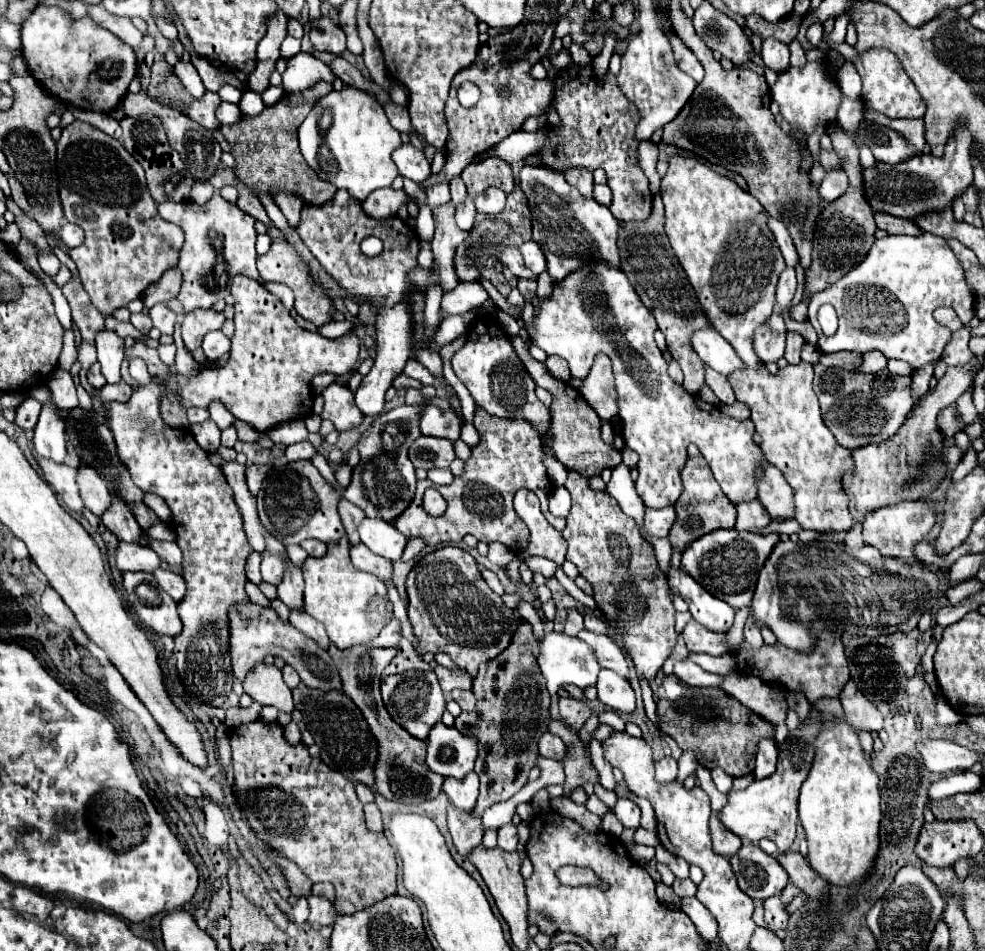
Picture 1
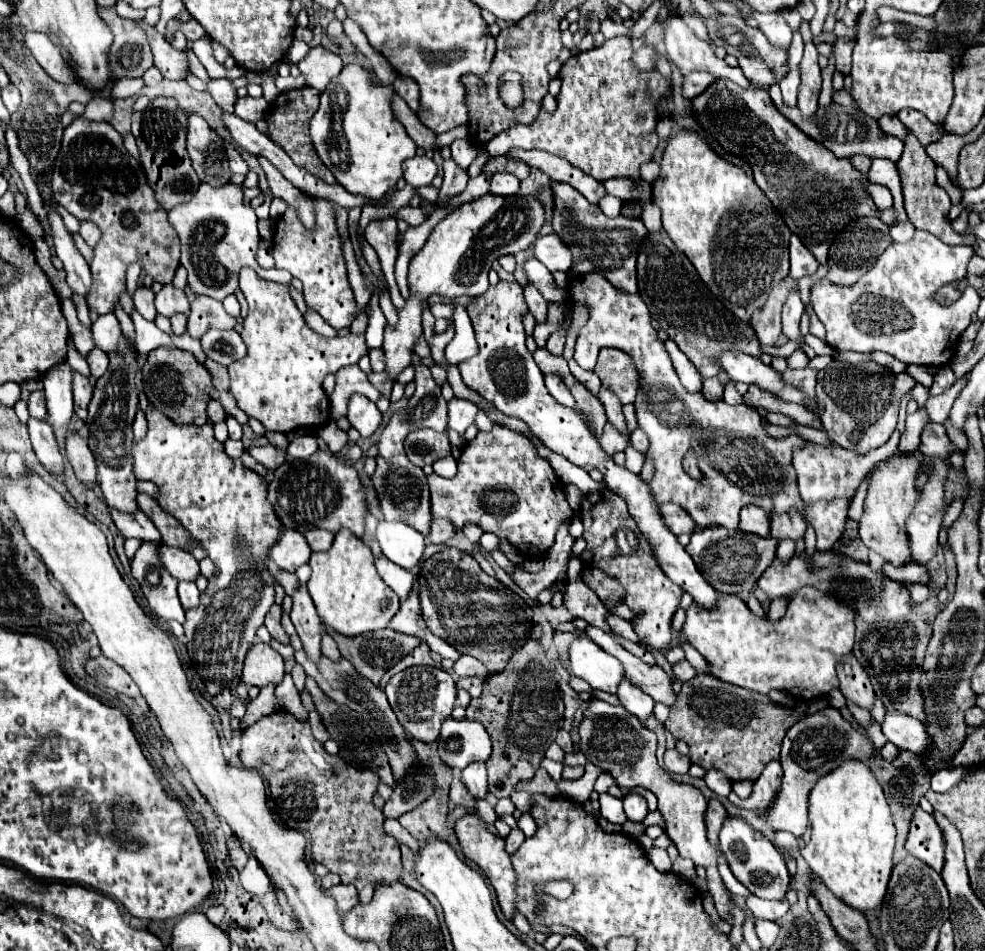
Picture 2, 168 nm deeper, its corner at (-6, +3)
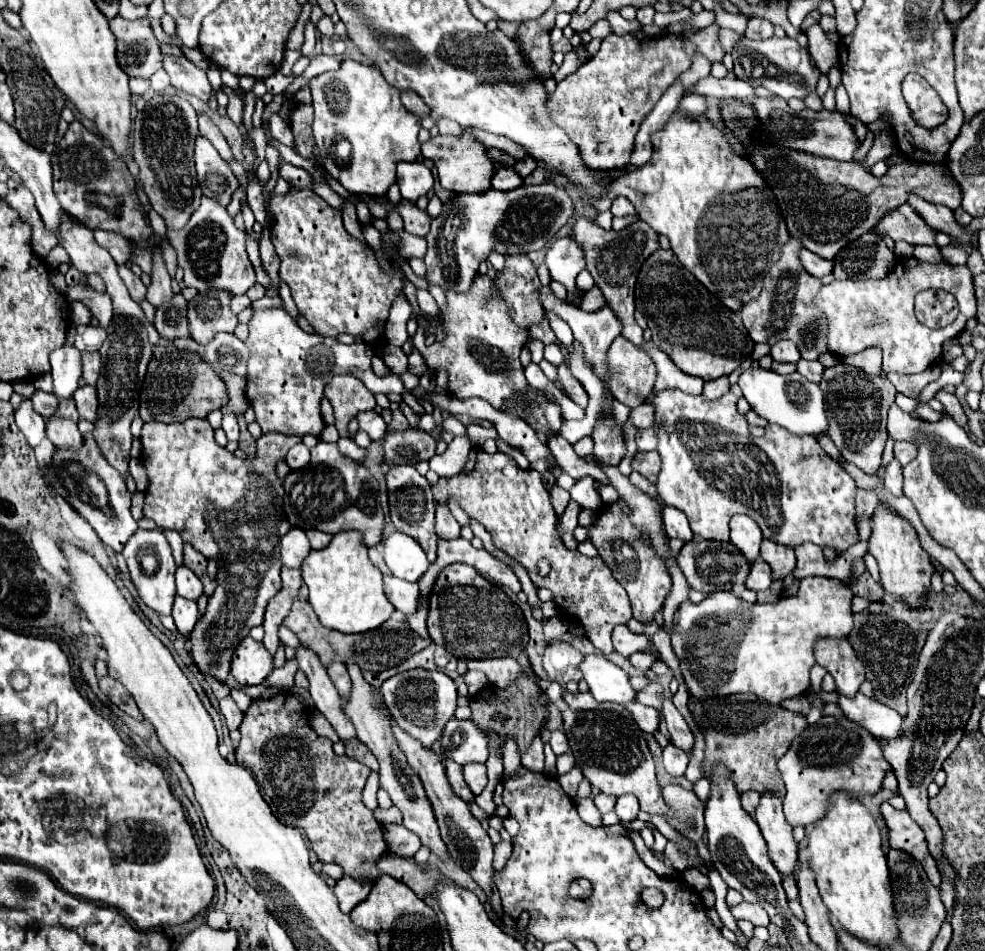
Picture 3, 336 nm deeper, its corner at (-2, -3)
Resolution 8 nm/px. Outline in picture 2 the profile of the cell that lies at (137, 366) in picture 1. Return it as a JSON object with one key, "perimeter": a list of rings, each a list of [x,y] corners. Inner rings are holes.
{"perimeter":[[[137,311],[131,313],[131,319],[133,319],[133,323],[135,323],[135,333],[137,333],[135,345],[137,345],[139,357],[141,357],[143,361],[147,359],[149,351],[153,351],[153,349],[157,349],[157,347],[161,346],[173,346],[171,337],[168,334],[159,331],[155,323],[145,321]]]}

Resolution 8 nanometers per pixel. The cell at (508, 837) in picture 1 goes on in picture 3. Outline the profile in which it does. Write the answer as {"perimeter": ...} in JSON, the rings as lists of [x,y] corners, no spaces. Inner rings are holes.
{"perimeter":[[[501,841],[499,845],[495,845],[495,857],[493,857],[493,869],[501,871],[507,863],[507,859],[511,857],[511,843]]]}

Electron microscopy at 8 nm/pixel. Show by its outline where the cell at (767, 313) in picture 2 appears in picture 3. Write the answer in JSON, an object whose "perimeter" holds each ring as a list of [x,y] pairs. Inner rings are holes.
{"perimeter":[[[789,237],[789,241],[781,247],[781,259],[769,269],[763,291],[757,299],[745,303],[739,311],[741,321],[745,329],[749,331],[751,339],[755,343],[767,343],[773,345],[779,339],[791,339],[799,345],[799,351],[807,355],[807,361],[817,361],[821,353],[827,353],[827,321],[817,311],[813,299],[823,287],[823,283],[815,277],[811,277],[801,261],[799,251],[803,249],[803,243],[795,237]]]}

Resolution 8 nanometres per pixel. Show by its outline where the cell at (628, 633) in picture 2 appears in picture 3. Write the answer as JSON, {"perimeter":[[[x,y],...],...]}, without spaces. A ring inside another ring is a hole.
{"perimeter":[[[617,625],[612,632],[612,643],[617,653],[629,657],[631,653],[637,651],[649,651],[651,649],[651,641],[645,635],[637,635],[631,633],[627,625]]]}

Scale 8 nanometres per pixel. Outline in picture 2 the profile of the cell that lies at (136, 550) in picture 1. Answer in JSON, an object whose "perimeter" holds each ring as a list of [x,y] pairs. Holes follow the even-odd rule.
{"perimeter":[[[161,545],[157,549],[159,561],[163,565],[163,569],[167,569],[175,579],[185,579],[185,581],[195,581],[199,575],[199,563],[197,559],[179,549],[179,547],[169,547],[169,545]]]}

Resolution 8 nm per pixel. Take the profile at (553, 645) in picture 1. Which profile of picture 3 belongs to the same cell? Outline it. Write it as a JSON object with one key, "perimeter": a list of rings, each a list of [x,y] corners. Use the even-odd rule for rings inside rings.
{"perimeter":[[[587,655],[581,663],[581,671],[585,681],[589,683],[589,691],[597,701],[609,701],[627,705],[633,703],[637,691],[633,689],[629,675],[605,659],[605,655]]]}

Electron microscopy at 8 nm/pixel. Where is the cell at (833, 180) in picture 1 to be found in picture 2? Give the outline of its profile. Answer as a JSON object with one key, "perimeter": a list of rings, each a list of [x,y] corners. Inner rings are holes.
{"perimeter":[[[870,184],[867,187],[867,191],[871,194],[875,205],[880,211],[893,206],[893,197],[887,187],[879,184]]]}

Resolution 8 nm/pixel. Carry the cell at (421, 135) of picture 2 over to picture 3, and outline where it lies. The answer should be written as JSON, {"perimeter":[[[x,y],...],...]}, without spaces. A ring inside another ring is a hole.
{"perimeter":[[[463,129],[461,135],[437,135],[431,137],[427,143],[421,145],[423,157],[429,157],[437,171],[439,181],[447,191],[453,193],[483,193],[491,189],[491,177],[493,177],[493,163],[489,157],[489,147],[481,143],[471,129]]]}

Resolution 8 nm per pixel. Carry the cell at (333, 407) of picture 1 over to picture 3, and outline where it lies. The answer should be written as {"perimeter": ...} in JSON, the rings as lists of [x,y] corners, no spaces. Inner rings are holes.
{"perimeter":[[[363,411],[363,413],[357,415],[357,419],[359,419],[359,429],[367,431],[373,441],[381,439],[385,435],[385,431],[387,431],[387,425],[385,425],[383,417],[379,413],[375,413],[375,411]]]}

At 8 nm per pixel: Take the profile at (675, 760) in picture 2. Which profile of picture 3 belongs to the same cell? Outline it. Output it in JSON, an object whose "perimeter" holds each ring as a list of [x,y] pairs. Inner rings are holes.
{"perimeter":[[[667,745],[663,749],[663,765],[667,769],[669,775],[673,777],[681,777],[687,769],[687,763],[689,763],[689,755],[683,753],[681,749],[675,749],[675,745]]]}

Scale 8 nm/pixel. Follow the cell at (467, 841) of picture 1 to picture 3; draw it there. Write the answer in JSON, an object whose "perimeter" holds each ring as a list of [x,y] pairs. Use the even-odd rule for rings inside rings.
{"perimeter":[[[445,759],[445,765],[447,765],[447,777],[449,777],[449,783],[451,783],[453,791],[455,791],[461,799],[465,799],[467,803],[471,803],[475,797],[473,797],[471,789],[467,787],[467,783],[465,783],[465,779],[463,779],[463,767],[461,767],[459,763],[451,761],[451,759]]]}

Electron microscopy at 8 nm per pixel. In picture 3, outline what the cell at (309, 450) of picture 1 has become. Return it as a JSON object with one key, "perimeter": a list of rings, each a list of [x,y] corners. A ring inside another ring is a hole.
{"perimeter":[[[303,443],[295,445],[295,447],[287,453],[287,465],[289,465],[291,469],[303,469],[307,463],[309,463],[309,449],[307,449]]]}

